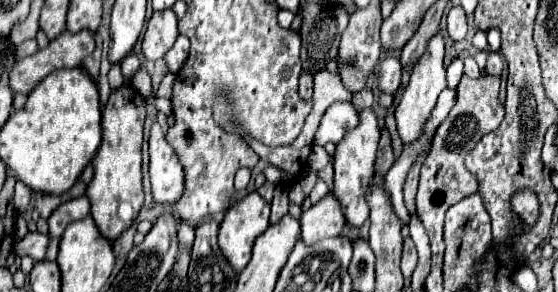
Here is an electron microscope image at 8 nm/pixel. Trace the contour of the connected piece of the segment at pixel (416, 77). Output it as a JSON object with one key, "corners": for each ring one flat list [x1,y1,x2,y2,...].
{"corners":[[435,34,431,40,429,40,429,46,427,46,427,52,417,60,417,64,413,66,413,72,411,72,411,80,397,104,397,110,395,110,395,118,397,118,397,132,403,140,403,144,413,144,421,138,423,134,423,128,427,124,427,120,431,118,431,112,437,104,437,98,441,94,441,90,447,86,447,80,445,80,445,68,443,68,443,54,445,54,445,46,443,46,443,36,441,34]]}

